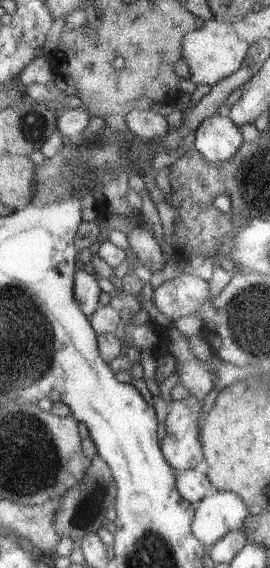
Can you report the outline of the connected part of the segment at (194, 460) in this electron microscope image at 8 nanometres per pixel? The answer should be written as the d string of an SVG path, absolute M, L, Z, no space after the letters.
M189 395L168 406L160 451L176 473L194 469L203 459L198 428L203 404L203 399Z

